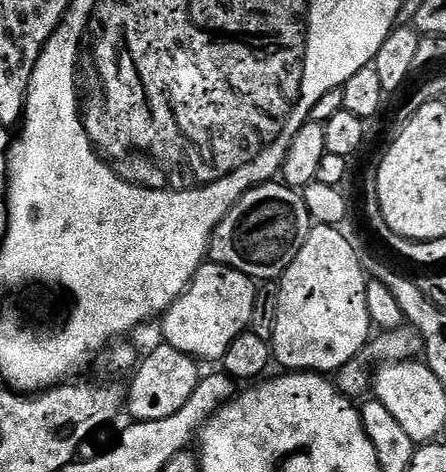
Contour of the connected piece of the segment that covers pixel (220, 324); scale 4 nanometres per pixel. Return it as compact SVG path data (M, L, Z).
M212 260L206 261L198 268L188 290L165 311L164 341L171 348L190 354L192 358L206 358L209 362L220 363L238 336L254 325L257 286L254 279L248 278L235 268Z

